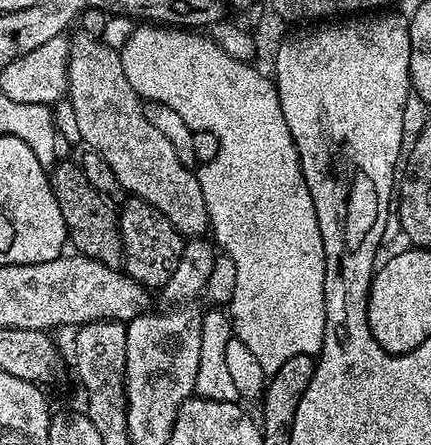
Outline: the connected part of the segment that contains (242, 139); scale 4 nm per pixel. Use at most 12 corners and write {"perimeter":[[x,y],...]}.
{"perimeter":[[147,21],[146,102],[213,133],[196,170],[266,375],[325,342],[325,248],[276,84]]}

